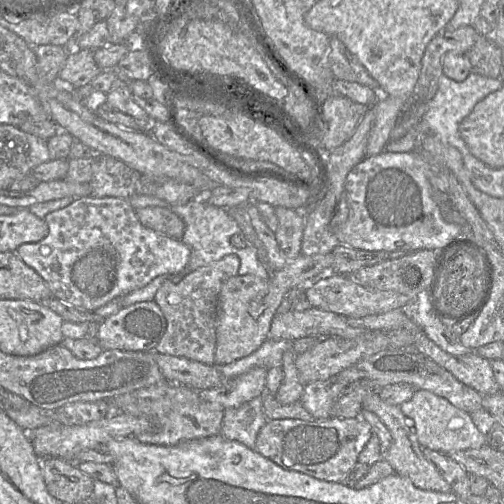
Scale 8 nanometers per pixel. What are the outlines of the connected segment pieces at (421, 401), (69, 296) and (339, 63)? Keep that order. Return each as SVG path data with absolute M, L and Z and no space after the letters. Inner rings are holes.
M416 389L411 399L399 407L422 448L448 454L454 451L478 449L486 445L485 436L477 429L469 413L456 408L446 399L430 391Z
M80 197L70 205L48 213L44 221L48 225L49 234L36 243L22 244L16 254L46 281L53 296L91 312L146 286L157 276L180 273L190 260L190 248L181 240L144 227L128 199Z
M330 37L329 63L336 79L355 82L379 92L378 82L336 37Z

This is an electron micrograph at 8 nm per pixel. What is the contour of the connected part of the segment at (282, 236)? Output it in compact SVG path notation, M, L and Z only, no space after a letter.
M275 207L278 228L275 237L278 246L288 261L301 255L302 236L305 226L304 210Z

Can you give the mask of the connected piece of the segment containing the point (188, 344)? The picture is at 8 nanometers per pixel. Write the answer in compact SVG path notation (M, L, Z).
M232 254L197 268L184 276L178 284L164 281L154 298L166 320L165 333L155 348L157 353L215 365L218 295L222 284L238 275L239 266L239 258Z

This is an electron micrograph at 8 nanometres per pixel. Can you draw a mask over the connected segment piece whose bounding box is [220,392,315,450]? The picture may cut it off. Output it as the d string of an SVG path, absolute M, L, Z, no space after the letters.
M266 392L240 407L225 409L220 435L255 450L256 438L262 426L267 420L277 419L315 421L300 401L282 405L275 394Z

